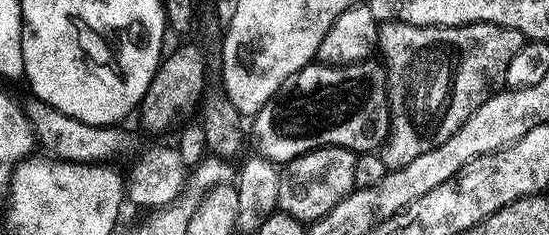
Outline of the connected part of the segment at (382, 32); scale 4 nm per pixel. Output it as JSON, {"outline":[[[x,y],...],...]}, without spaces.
{"outline":[[[397,21],[383,22],[378,28],[376,47],[379,52],[382,50],[380,59],[386,69],[386,80],[390,83],[390,137],[380,148],[386,170],[395,171],[400,169],[404,165],[409,165],[411,161],[416,161],[416,157],[428,153],[428,149],[436,149],[440,145],[444,145],[444,141],[448,141],[448,137],[452,137],[456,133],[456,129],[460,129],[460,125],[464,125],[464,121],[468,121],[468,117],[472,117],[472,113],[476,108],[484,105],[484,101],[488,101],[490,96],[505,84],[505,74],[508,72],[508,65],[511,64],[512,57],[515,57],[516,53],[519,53],[527,42],[526,36],[516,29],[497,27],[494,23],[465,23],[459,27],[421,27],[420,25],[399,23]]]}

